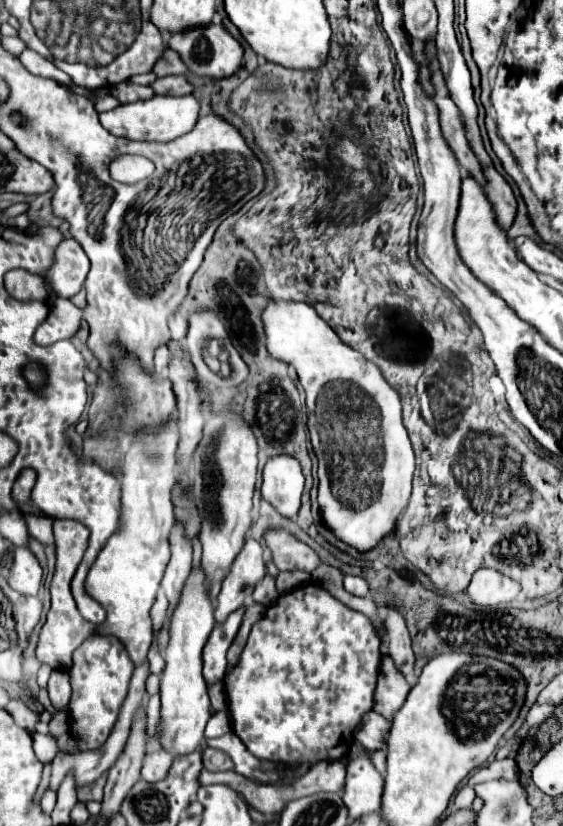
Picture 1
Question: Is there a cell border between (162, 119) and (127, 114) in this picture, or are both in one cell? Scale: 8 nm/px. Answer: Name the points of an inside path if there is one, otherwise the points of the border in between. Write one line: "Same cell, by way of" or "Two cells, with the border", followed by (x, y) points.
Same cell, by way of (150, 115)

